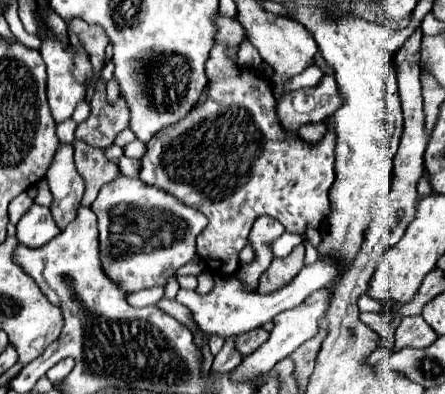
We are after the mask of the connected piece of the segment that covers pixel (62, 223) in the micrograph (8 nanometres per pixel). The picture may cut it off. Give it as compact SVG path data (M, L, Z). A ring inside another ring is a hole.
M60 142L54 162L50 162L50 170L46 172L46 182L54 198L50 206L54 222L64 230L76 218L76 210L84 194L84 182L72 158L72 144Z

